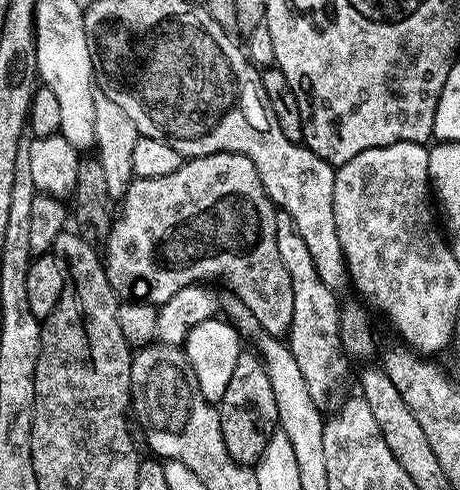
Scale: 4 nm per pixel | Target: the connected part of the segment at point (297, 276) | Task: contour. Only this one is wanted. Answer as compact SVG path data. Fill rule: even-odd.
M286 215L277 216L278 253L286 271L290 271L290 283L294 287L294 319L286 334L286 344L298 361L299 370L306 379L310 396L322 411L335 411L344 402L344 384L348 381L348 363L340 336L340 316L342 305L336 302L337 294L322 281L318 267L310 255L302 235L298 235L296 221Z

